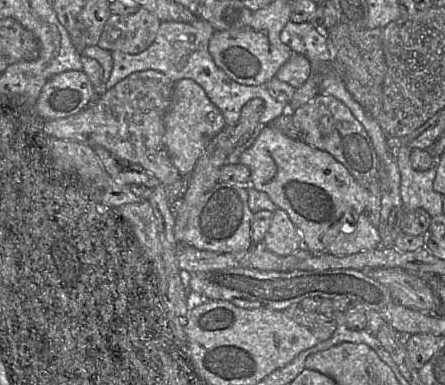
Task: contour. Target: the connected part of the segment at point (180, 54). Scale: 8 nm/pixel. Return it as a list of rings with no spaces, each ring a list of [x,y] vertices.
[[[200,17],[191,23],[176,21],[160,22],[155,40],[141,53],[128,54],[122,51],[112,51],[113,68],[105,86],[107,89],[110,89],[128,75],[150,69],[162,72],[173,82],[189,78],[205,90],[209,99],[221,111],[226,126],[234,126],[238,122],[241,110],[249,100],[253,98],[262,99],[264,109],[257,128],[252,136],[244,144],[236,147],[226,160],[226,164],[237,164],[239,163],[240,155],[255,142],[263,126],[270,124],[274,119],[287,112],[288,103],[276,100],[264,85],[251,86],[239,84],[220,69],[209,53],[209,42],[214,31],[213,26]]]

